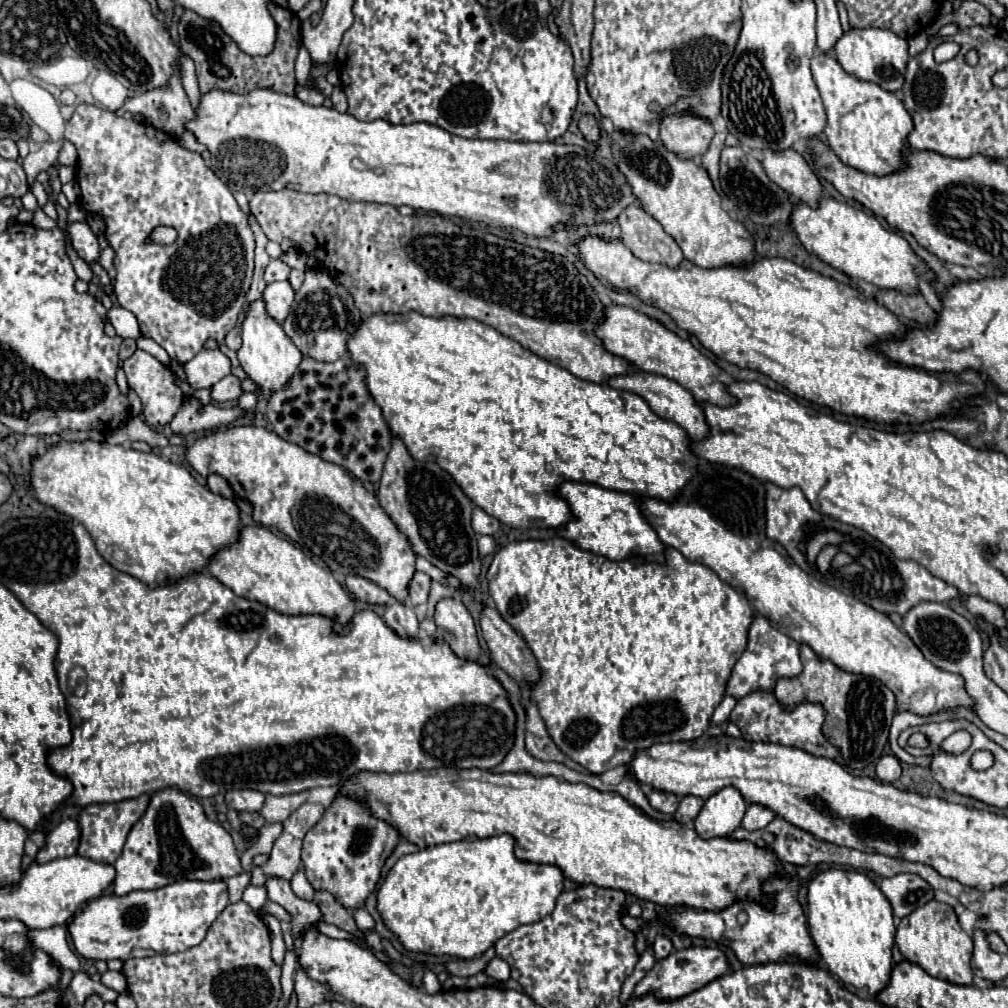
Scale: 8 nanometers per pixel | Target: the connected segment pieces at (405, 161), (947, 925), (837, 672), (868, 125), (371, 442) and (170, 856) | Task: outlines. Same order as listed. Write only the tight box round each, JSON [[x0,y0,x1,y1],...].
[[185,88,637,236],[895,900,973,984],[775,644,895,770],[811,52,913,176],[267,354,391,482],[113,788,243,896]]

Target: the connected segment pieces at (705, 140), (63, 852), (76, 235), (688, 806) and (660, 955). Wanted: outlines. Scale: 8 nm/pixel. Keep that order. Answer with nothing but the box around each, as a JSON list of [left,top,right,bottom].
[[659,112,713,158],[35,820,79,864],[65,222,101,264],[673,796,703,824],[653,936,673,960]]

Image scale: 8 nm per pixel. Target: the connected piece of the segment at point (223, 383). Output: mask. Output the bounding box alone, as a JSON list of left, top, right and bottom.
[211,374,243,404]

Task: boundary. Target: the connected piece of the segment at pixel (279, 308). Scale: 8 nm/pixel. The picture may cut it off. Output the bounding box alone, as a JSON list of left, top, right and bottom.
[263,282,293,322]

